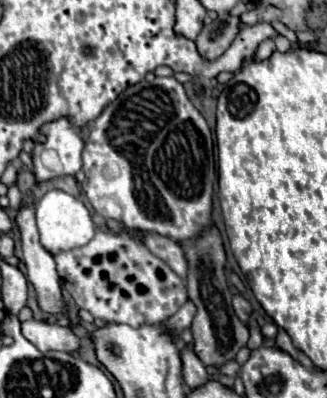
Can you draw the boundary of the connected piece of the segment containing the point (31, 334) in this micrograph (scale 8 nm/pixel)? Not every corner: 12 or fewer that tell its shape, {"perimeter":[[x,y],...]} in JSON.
{"perimeter":[[26,320],[22,334],[40,350],[76,352],[66,326]]}

